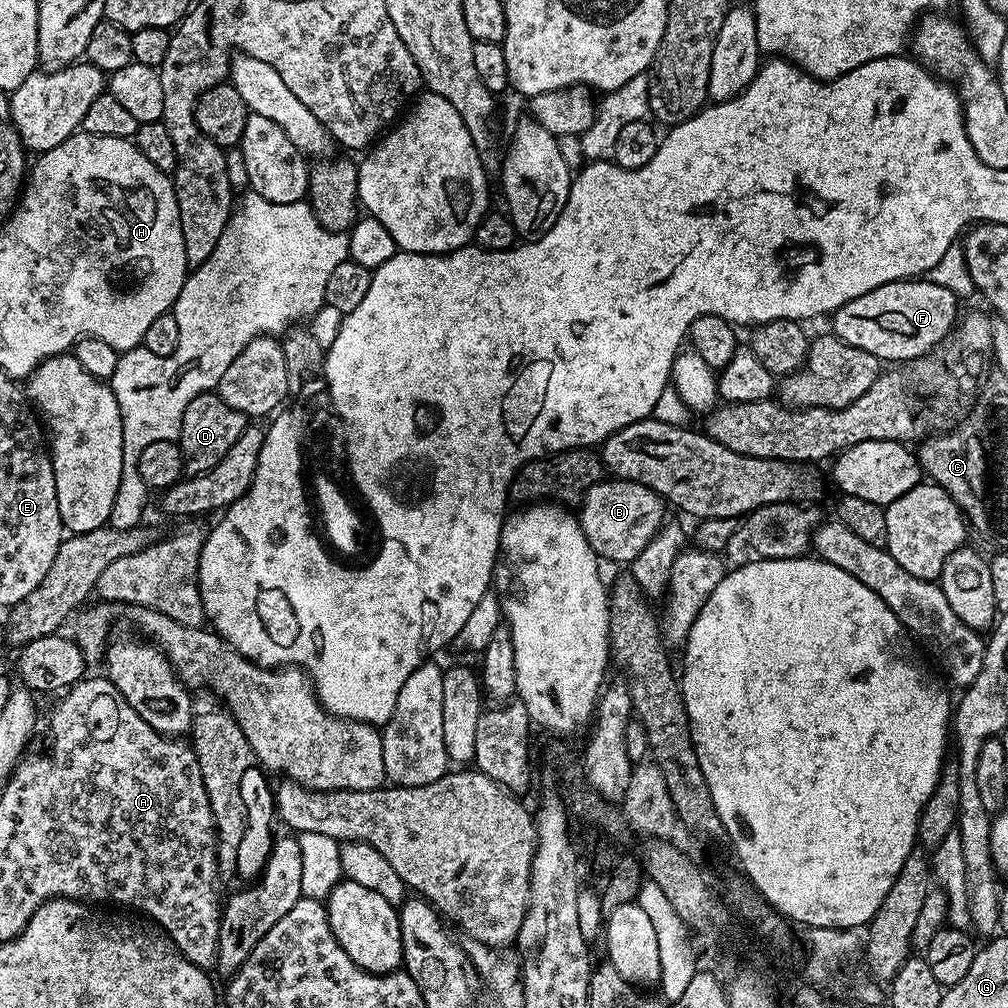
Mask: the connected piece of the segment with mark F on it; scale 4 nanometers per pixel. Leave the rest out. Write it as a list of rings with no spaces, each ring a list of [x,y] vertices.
[[[913,278],[910,280],[895,280],[886,286],[878,286],[872,288],[870,294],[862,294],[855,296],[850,302],[846,302],[846,306],[842,306],[837,312],[831,313],[830,320],[832,320],[832,328],[830,328],[831,335],[836,336],[842,342],[846,342],[850,346],[858,346],[858,350],[866,350],[870,354],[874,354],[881,360],[881,362],[903,362],[906,360],[917,360],[919,356],[924,356],[927,352],[931,352],[943,345],[944,341],[948,339],[950,333],[955,329],[958,323],[958,315],[956,316],[956,305],[958,305],[957,297],[944,286],[935,285],[934,282],[927,278]]]

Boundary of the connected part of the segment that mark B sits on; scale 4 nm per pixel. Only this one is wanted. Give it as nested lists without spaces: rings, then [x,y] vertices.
[[[605,478],[599,484],[595,484],[591,490],[585,492],[579,504],[578,519],[582,530],[596,555],[604,562],[613,560],[616,564],[631,565],[632,560],[638,558],[638,554],[642,554],[642,550],[652,541],[656,531],[666,523],[666,516],[664,516],[665,500],[654,490],[629,480]]]

